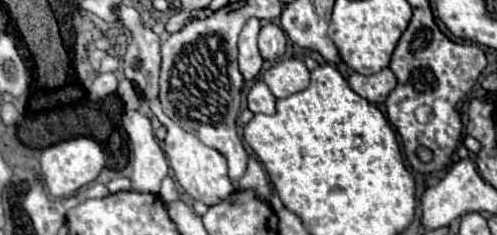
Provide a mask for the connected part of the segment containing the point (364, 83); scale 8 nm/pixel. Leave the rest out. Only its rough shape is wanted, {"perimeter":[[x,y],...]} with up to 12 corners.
{"perimeter":[[391,69],[351,73],[349,87],[371,103],[383,103],[395,87]]}

